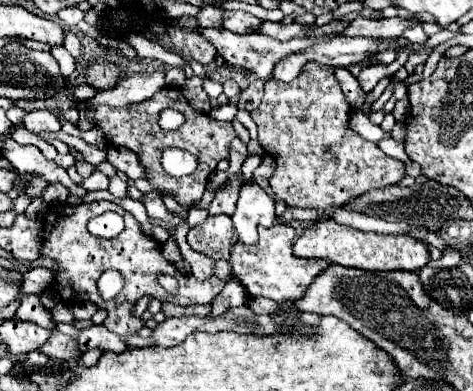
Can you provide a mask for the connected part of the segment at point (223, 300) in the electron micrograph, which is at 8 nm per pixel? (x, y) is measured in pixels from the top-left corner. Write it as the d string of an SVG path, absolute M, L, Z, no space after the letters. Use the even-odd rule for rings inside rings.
M232 278L226 282L226 286L218 294L218 298L214 298L214 302L210 302L210 314L208 316L222 316L222 312L236 308L236 306L242 306L246 302L246 298L248 298L246 288L236 278Z

